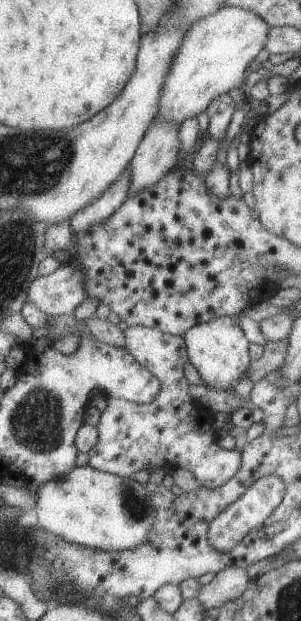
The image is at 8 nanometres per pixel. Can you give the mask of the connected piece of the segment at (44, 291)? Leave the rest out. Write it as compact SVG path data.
M66 263L32 283L27 303L35 304L49 317L74 315L76 307L88 298L84 281L83 272Z

